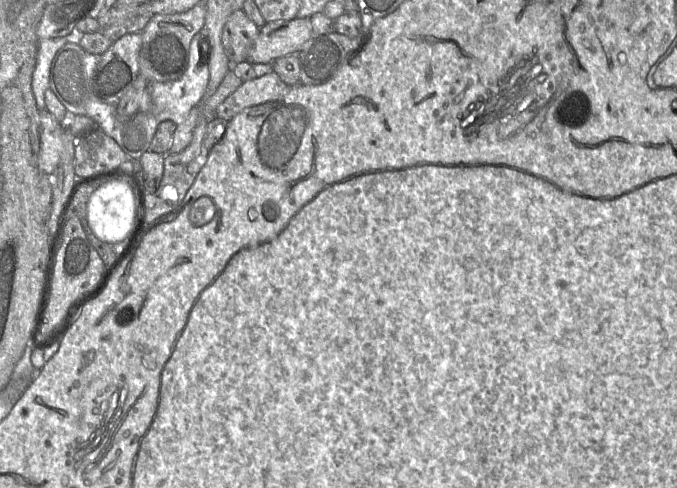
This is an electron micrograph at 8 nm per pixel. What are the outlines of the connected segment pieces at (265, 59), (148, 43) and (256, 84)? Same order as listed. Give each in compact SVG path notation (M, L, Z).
M309 18L266 22L259 29L248 55L251 64L272 64L278 58L297 54L314 37Z
M204 2L192 8L171 14L153 16L142 30L142 46L139 54L139 74L150 82L170 82L178 80L185 72L189 60L190 43L205 23Z
M271 71L261 77L242 82L217 108L216 116L230 121L244 109L282 98L289 91L279 76Z

